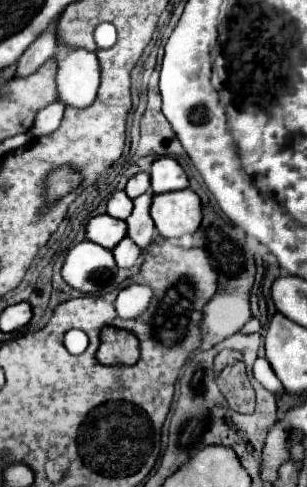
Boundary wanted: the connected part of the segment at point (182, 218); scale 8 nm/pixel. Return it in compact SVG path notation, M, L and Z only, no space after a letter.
M186 188L182 192L154 196L150 214L154 218L156 230L164 238L180 238L198 230L202 222L202 204L196 192Z

